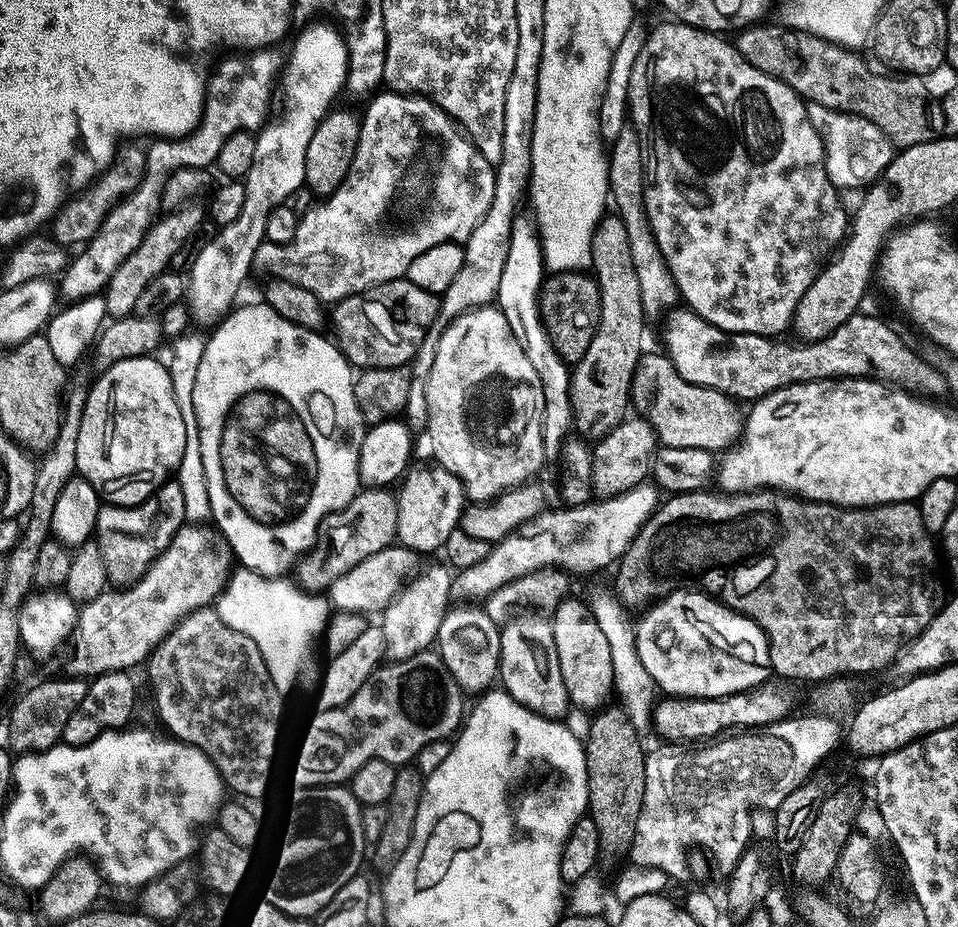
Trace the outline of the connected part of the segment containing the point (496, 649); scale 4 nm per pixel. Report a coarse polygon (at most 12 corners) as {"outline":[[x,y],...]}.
{"outline":[[480,606],[442,618],[440,657],[465,693],[500,674],[500,630]]}

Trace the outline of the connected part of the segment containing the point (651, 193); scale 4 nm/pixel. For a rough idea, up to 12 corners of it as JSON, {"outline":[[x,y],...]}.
{"outline":[[689,24],[630,70],[691,311],[779,337],[845,239],[808,104]]}

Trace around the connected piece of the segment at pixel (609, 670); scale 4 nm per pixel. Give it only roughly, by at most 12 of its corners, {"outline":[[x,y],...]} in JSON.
{"outline":[[591,607],[551,617],[569,701],[589,714],[613,695],[614,662]]}

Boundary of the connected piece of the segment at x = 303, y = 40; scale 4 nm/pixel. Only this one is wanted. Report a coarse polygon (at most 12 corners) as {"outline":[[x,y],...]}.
{"outline":[[299,29],[283,65],[289,112],[259,129],[246,202],[186,276],[193,325],[220,323],[305,187],[306,146],[345,87],[348,47]]}

